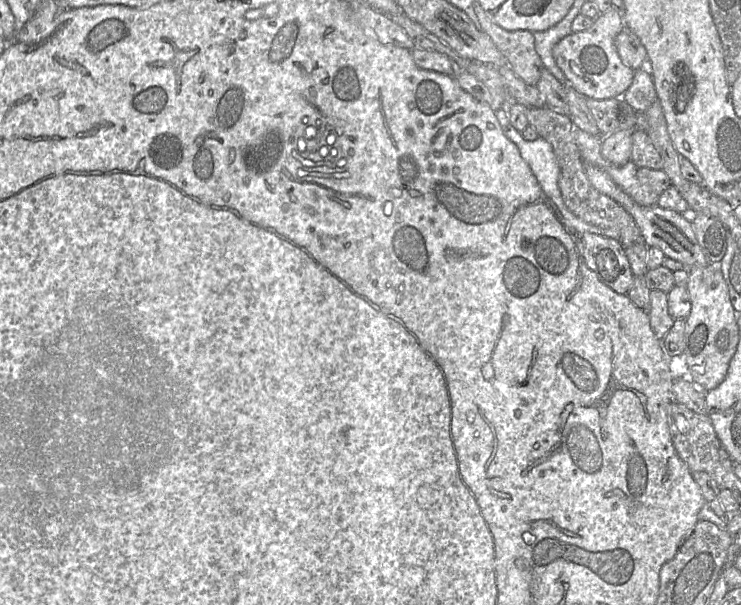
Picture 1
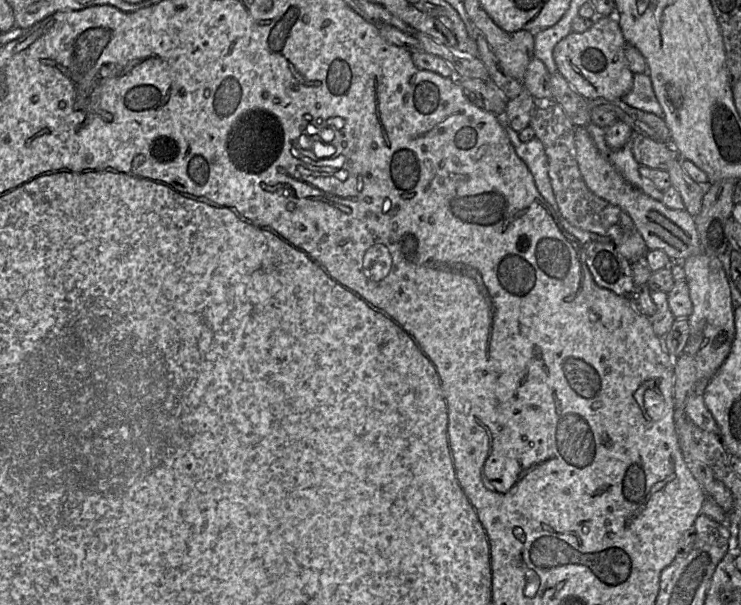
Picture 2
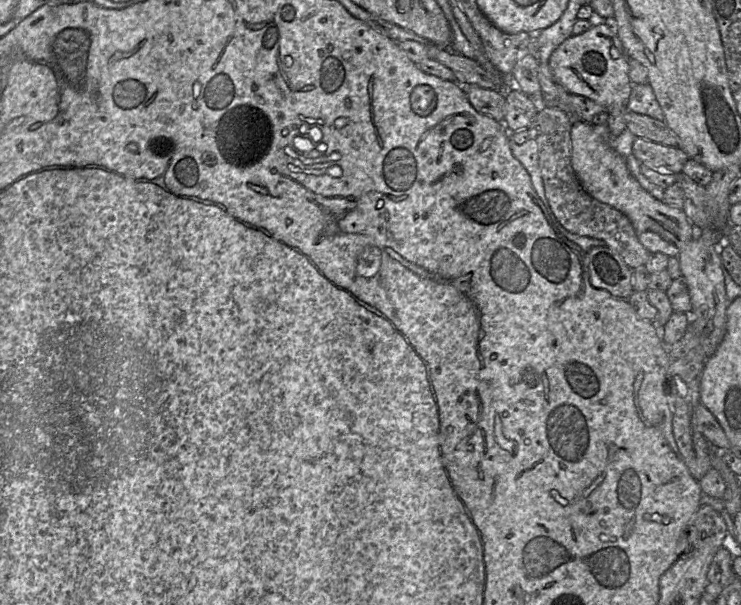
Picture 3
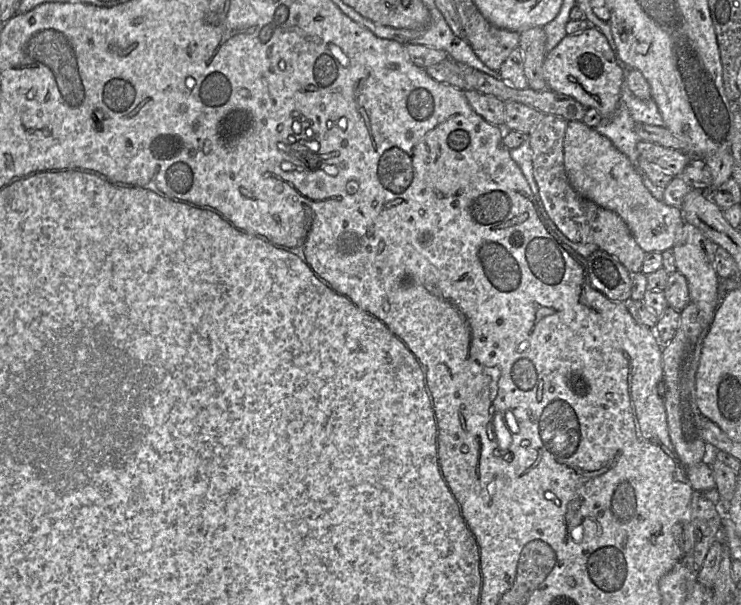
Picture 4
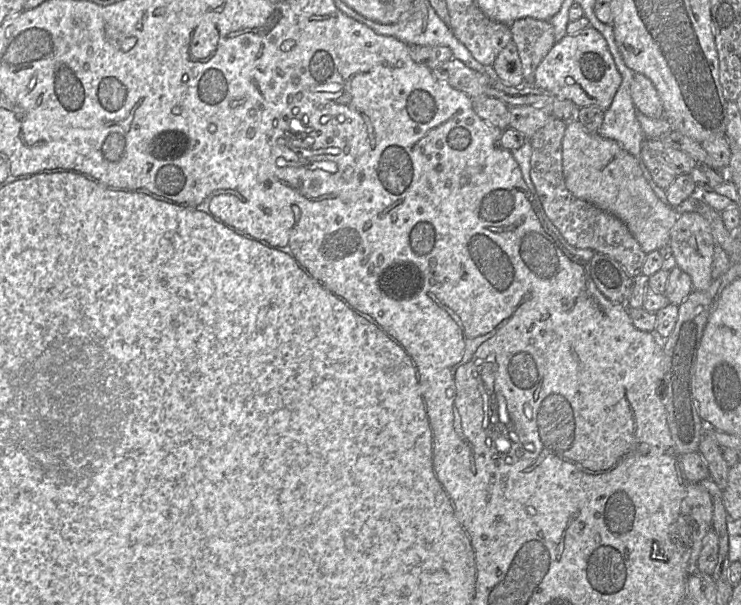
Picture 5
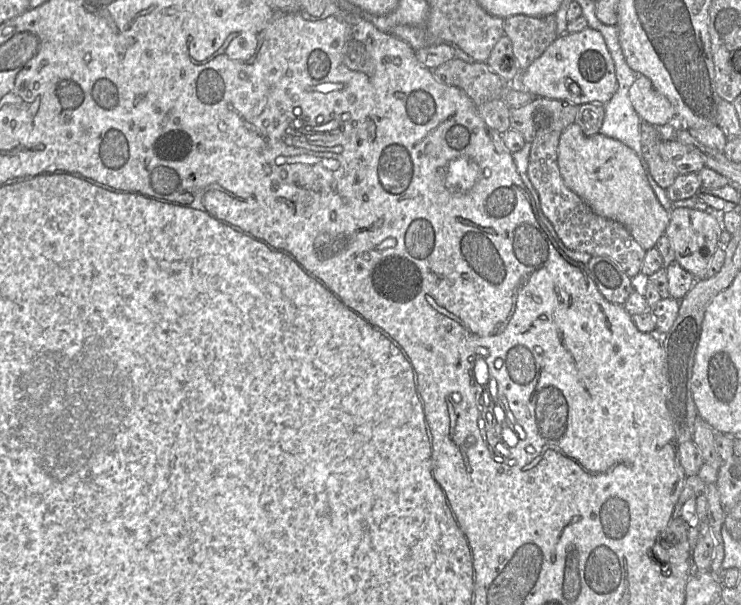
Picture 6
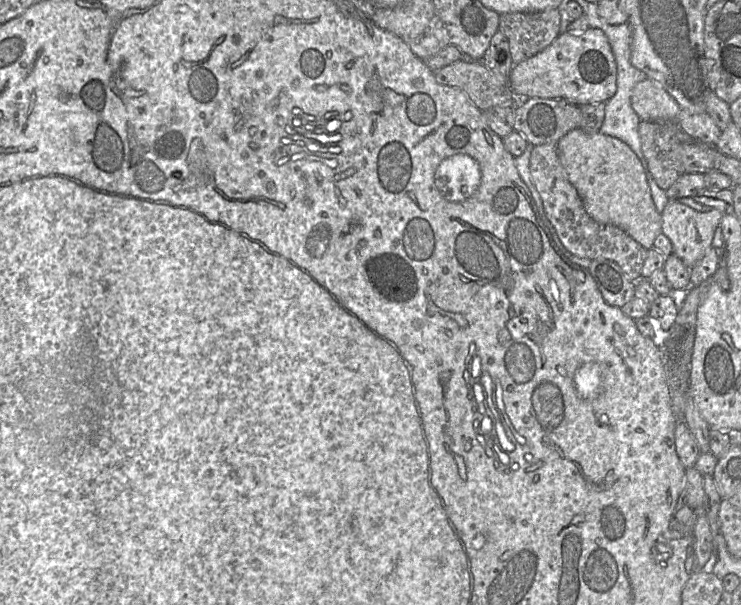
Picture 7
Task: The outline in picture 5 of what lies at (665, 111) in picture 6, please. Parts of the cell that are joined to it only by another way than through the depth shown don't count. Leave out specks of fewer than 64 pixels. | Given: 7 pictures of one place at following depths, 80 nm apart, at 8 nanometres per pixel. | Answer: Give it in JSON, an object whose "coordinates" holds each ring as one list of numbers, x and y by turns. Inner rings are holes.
{"coordinates":[[634,73,630,93,636,110,652,119,664,116,662,101,653,83,643,74]]}

